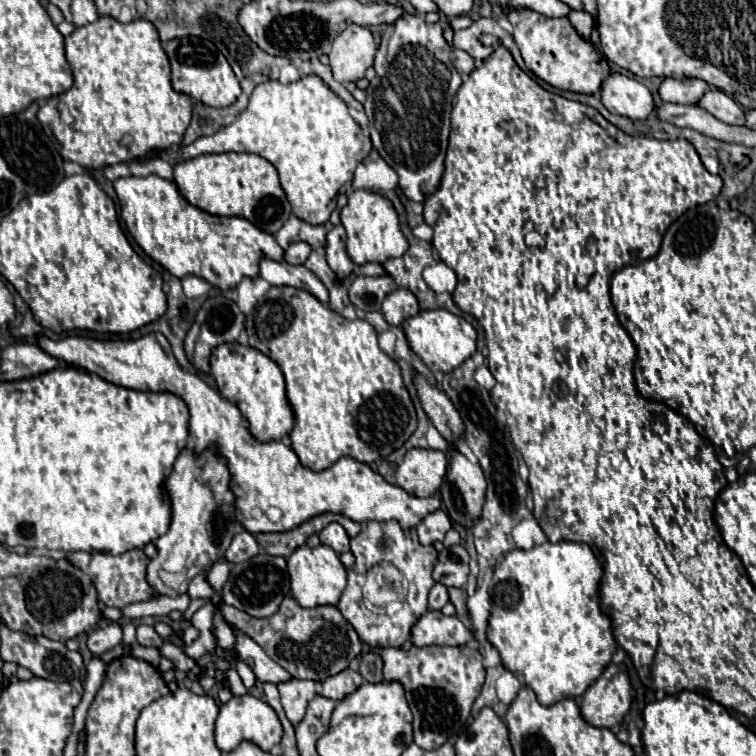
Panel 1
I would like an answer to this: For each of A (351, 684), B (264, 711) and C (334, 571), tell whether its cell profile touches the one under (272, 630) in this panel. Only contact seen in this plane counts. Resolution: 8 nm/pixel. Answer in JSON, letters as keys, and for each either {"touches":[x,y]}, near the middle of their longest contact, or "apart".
{"A":{"touches":[336,673]},"B":"apart","C":{"touches":[311,607]}}

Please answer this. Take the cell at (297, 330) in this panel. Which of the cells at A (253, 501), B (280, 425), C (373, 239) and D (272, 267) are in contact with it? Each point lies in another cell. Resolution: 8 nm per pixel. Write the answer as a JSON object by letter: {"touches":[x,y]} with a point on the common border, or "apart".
{"A":{"touches":[331,465]},"B":{"touches":[284,381]},"C":"apart","D":{"touches":[302,289]}}

